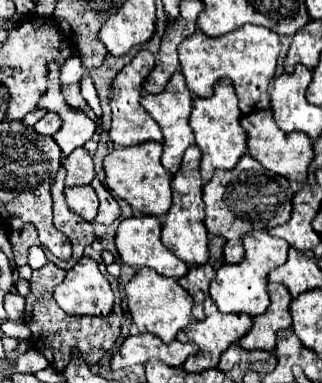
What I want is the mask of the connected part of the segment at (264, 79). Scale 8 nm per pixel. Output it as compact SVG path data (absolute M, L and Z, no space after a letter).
M246 25L218 39L210 39L202 35L202 31L196 31L188 39L184 39L178 47L180 71L186 77L188 89L198 97L210 97L214 93L214 83L226 77L232 81L236 89L240 111L244 115L248 115L250 111L266 109L270 105L268 87L270 81L274 79L278 53L280 53L280 37L274 31L260 25Z

